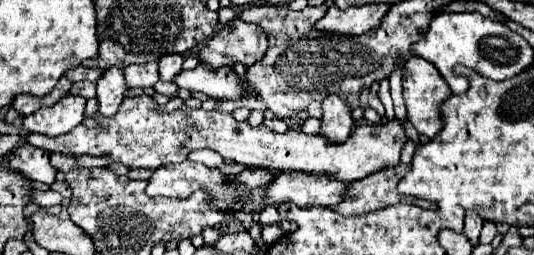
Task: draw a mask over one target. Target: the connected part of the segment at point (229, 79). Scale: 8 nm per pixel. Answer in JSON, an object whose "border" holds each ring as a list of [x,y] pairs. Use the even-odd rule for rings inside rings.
{"border":[[[198,64],[194,70],[182,70],[174,82],[178,88],[198,90],[212,98],[226,98],[226,100],[244,98],[236,74],[230,68],[220,68],[220,72],[212,72],[210,68],[204,68],[204,64]]]}

